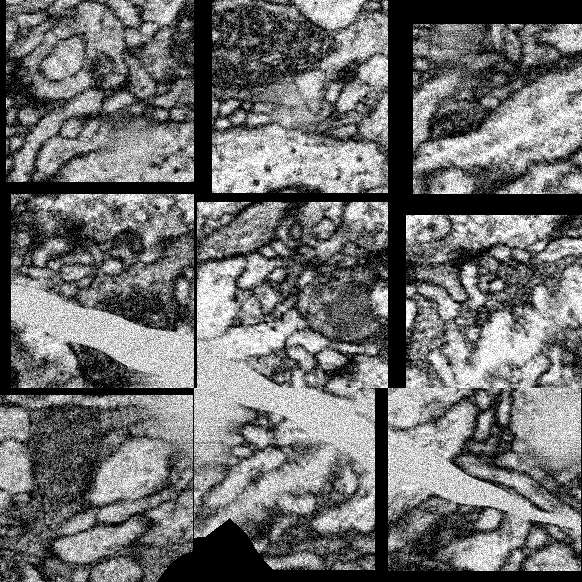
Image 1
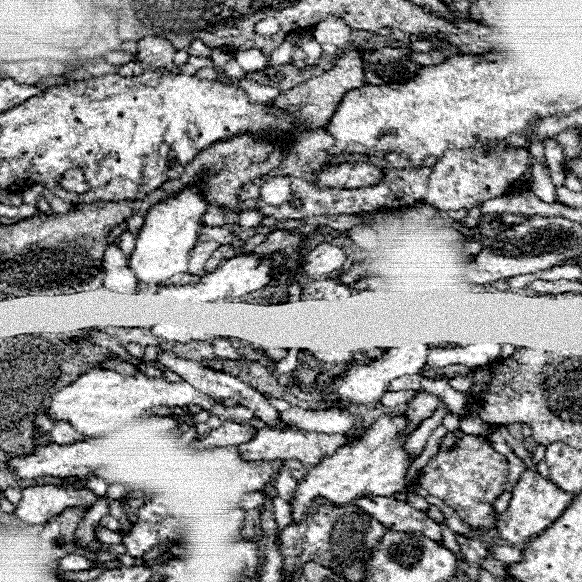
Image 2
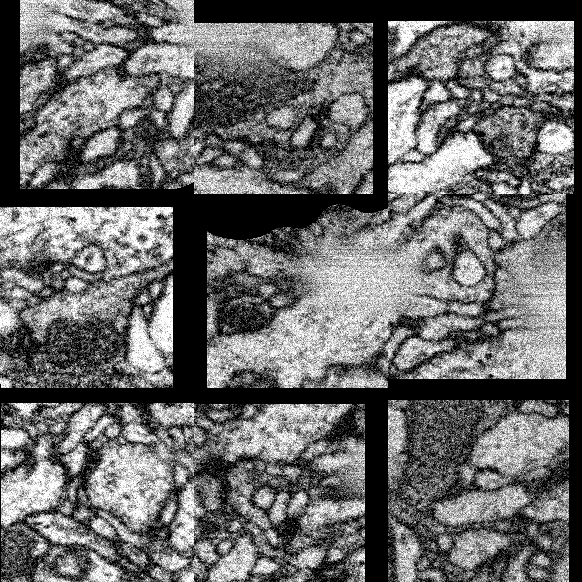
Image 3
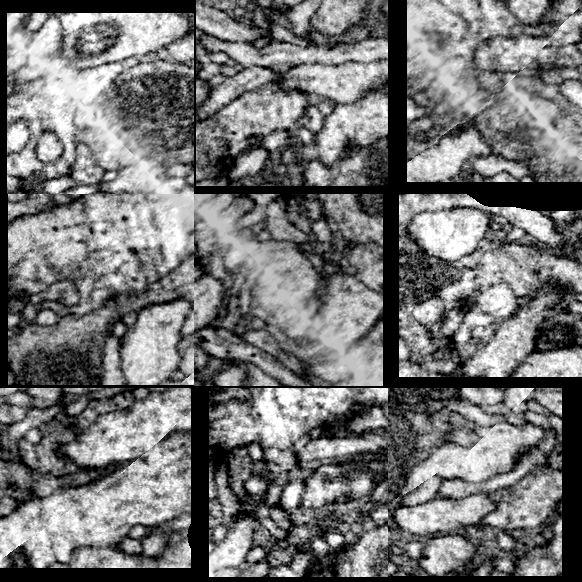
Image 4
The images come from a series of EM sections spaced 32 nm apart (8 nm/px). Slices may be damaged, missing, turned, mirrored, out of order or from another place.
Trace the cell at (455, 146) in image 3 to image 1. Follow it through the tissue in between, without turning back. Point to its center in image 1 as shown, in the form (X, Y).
(253, 341)

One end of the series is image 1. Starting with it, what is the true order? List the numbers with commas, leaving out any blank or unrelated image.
1, 4, 3, 2

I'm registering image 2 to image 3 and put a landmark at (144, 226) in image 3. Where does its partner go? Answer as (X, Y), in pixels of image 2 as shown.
(129, 150)

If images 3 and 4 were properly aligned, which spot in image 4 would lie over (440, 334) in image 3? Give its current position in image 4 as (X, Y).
(20, 195)

